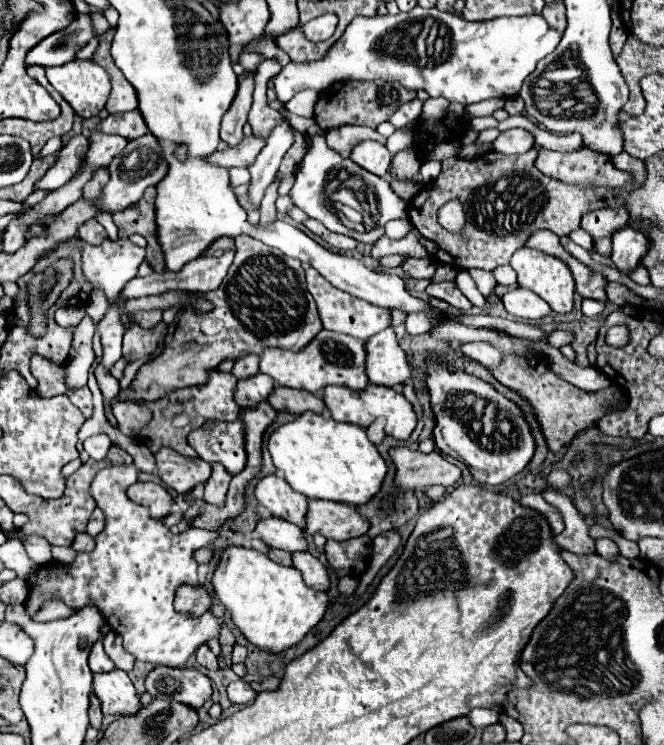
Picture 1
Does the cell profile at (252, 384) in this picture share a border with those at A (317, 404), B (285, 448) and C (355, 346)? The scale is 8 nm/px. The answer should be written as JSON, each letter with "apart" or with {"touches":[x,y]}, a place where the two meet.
{"A":{"touches":[271,393]},"B":"apart","C":{"touches":[270,376]}}

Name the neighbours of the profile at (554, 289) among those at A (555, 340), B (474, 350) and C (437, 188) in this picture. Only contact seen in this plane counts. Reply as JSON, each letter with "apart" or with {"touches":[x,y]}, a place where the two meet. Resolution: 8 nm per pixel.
{"A":"apart","B":"apart","C":{"touches":[513,253]}}

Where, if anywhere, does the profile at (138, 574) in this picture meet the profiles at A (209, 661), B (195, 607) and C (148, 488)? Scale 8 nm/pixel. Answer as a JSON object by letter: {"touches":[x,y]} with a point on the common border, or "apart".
{"A":{"touches":[199,647]},"B":{"touches":[186,612]},"C":{"touches":[140,504]}}

